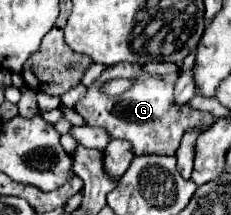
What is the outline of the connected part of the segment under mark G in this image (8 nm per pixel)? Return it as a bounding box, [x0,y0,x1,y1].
[74,64,214,154]

